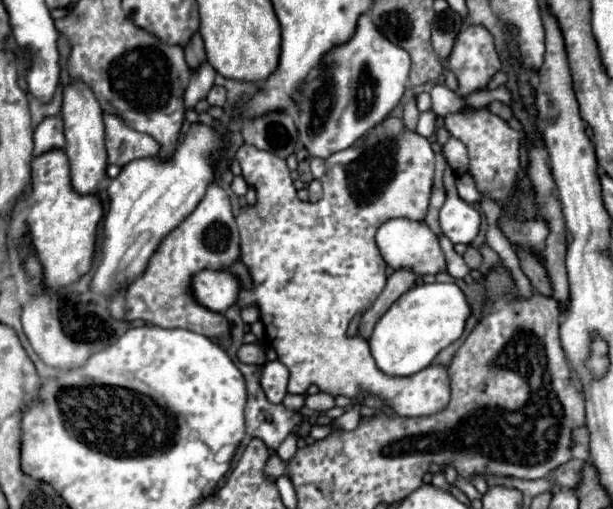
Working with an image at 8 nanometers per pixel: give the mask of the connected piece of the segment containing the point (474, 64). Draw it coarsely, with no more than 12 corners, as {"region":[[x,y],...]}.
{"region":[[463,27],[449,55],[459,97],[501,69],[493,35]]}

